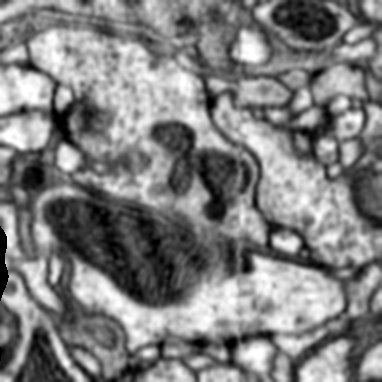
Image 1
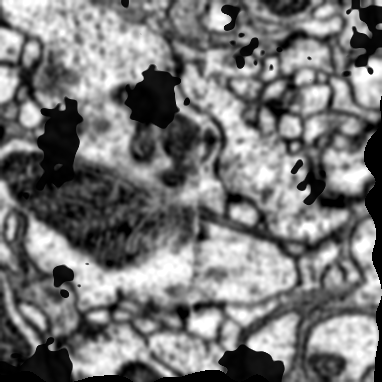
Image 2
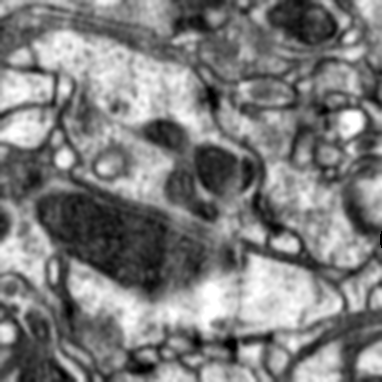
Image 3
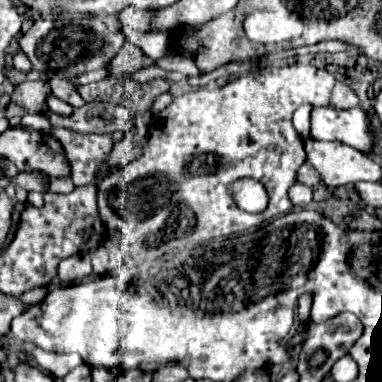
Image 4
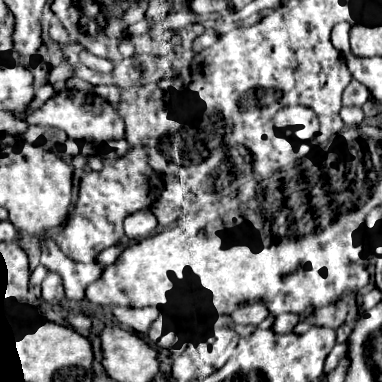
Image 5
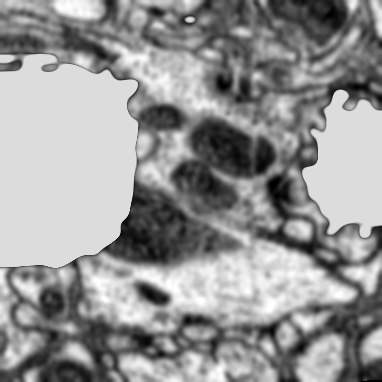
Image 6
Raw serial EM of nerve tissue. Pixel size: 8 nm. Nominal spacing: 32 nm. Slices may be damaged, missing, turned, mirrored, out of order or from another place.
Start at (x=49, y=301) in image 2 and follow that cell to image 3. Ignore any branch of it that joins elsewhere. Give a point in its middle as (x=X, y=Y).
(x=109, y=356)

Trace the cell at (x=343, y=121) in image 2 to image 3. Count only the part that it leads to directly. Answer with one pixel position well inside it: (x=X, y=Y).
(x=369, y=145)

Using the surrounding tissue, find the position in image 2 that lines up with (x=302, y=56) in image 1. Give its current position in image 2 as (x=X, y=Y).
(x=272, y=28)

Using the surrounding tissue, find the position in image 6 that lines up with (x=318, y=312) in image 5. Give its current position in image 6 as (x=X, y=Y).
(x=130, y=337)

